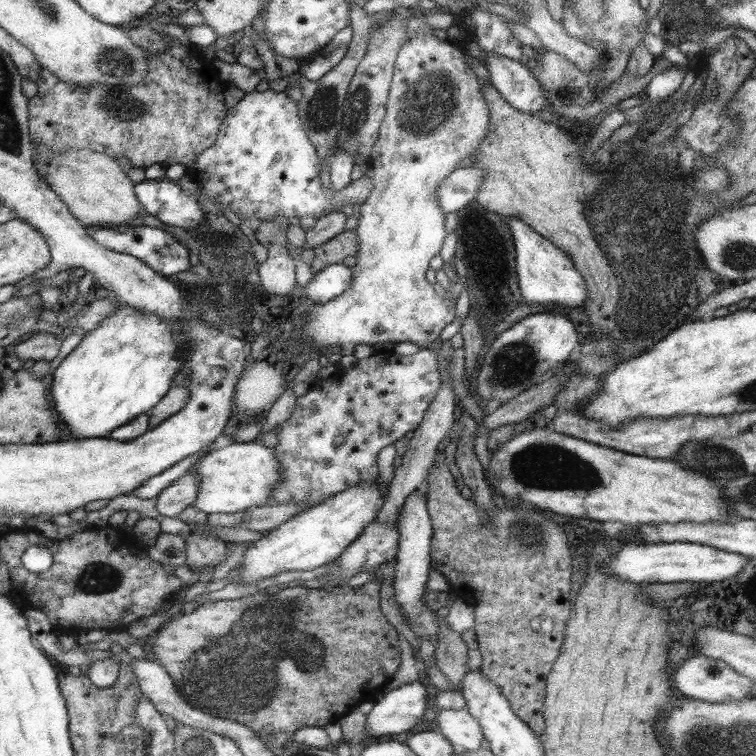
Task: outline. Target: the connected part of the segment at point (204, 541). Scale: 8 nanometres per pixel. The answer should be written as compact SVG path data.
M193 534L184 540L185 562L191 572L197 573L203 566L218 568L221 566L221 561L228 558L226 555L228 544L219 538Z

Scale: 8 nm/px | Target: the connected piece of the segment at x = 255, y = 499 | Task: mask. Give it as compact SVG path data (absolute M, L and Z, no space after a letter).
M246 441L243 443L231 443L225 448L211 450L203 455L190 472L199 476L199 489L190 506L205 512L205 514L231 514L251 507L270 503L271 491L275 483L279 483L279 462L275 450L266 448L261 442Z

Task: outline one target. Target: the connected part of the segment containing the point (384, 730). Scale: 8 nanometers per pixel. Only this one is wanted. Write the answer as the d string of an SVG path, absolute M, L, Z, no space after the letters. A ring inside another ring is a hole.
M418 680L387 691L385 696L373 700L373 708L366 714L364 734L383 736L409 730L420 722L426 696L427 690Z

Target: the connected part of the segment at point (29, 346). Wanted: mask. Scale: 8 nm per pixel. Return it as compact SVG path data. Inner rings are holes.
M40 332L18 343L14 352L18 360L23 362L28 359L50 362L59 354L61 342L65 337L67 337L67 332L63 332L60 336Z

